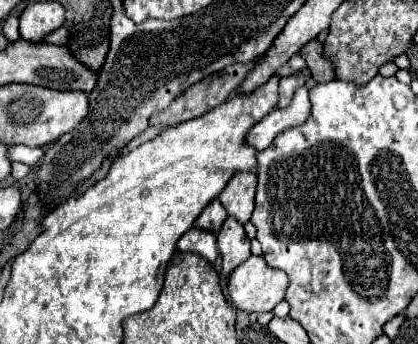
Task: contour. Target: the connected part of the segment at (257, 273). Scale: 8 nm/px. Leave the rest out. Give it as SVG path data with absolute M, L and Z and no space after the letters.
M249 256L229 274L233 304L245 312L271 312L285 296L287 276L265 264L263 256Z

